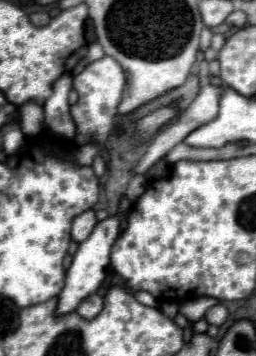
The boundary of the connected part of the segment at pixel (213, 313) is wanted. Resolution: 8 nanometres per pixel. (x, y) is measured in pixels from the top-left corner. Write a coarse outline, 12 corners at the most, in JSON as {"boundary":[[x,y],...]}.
{"boundary":[[222,303],[208,309],[204,319],[210,325],[224,325],[228,309]]}

